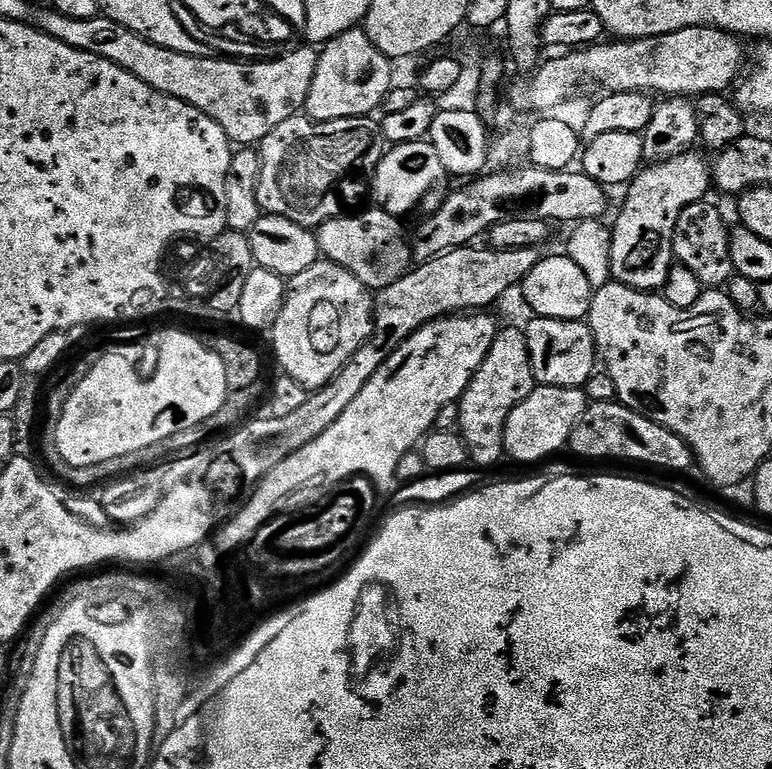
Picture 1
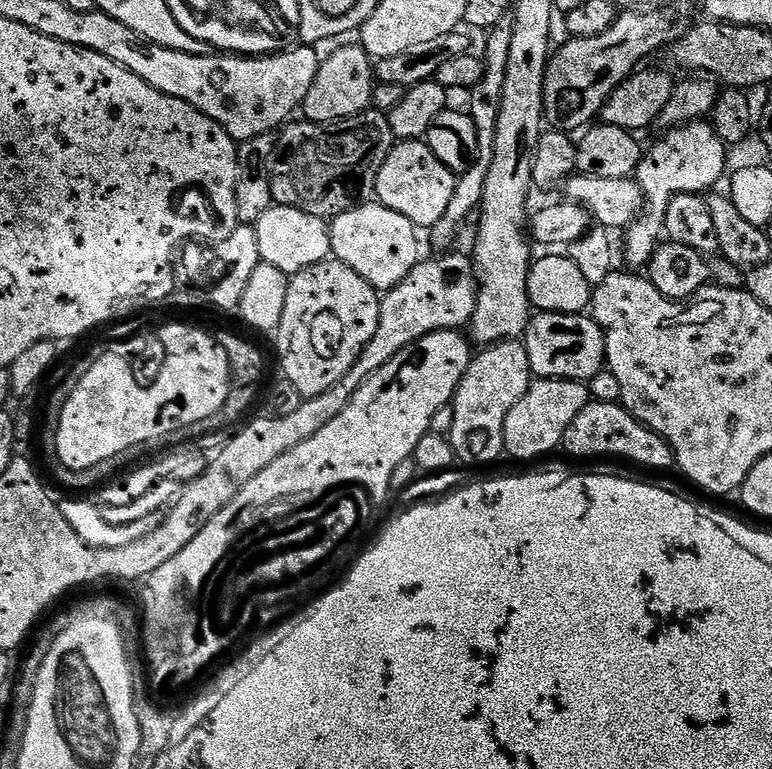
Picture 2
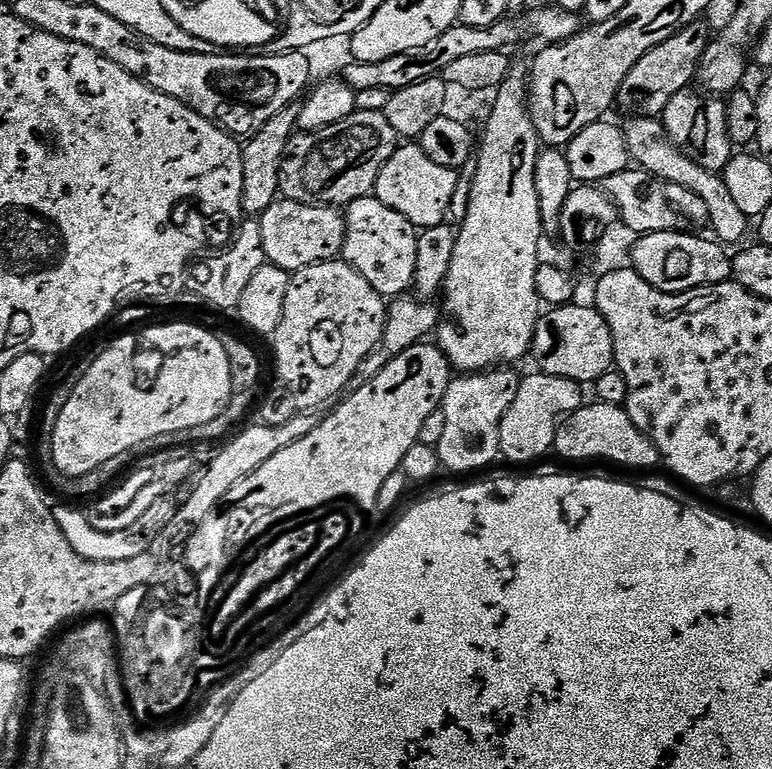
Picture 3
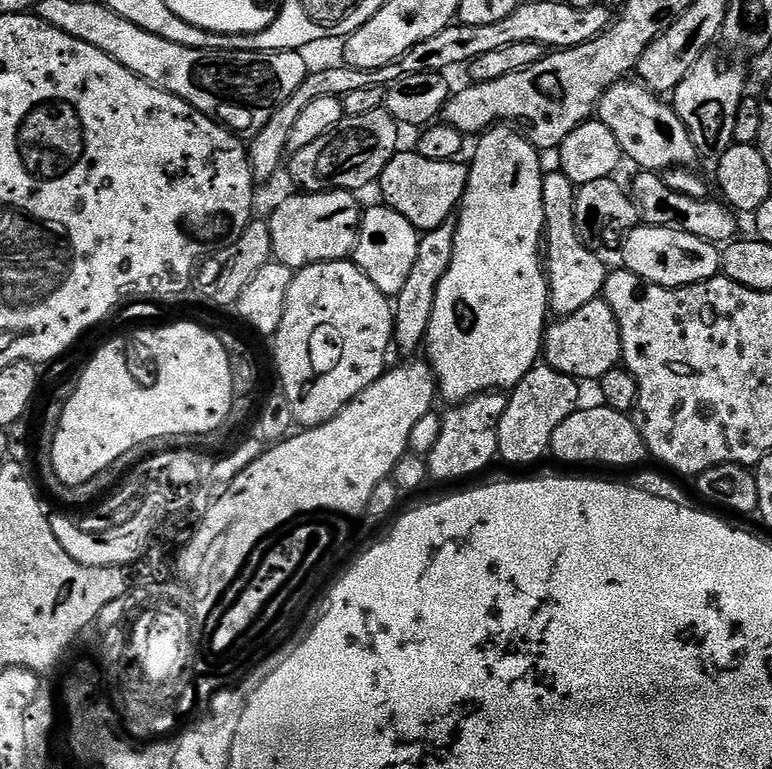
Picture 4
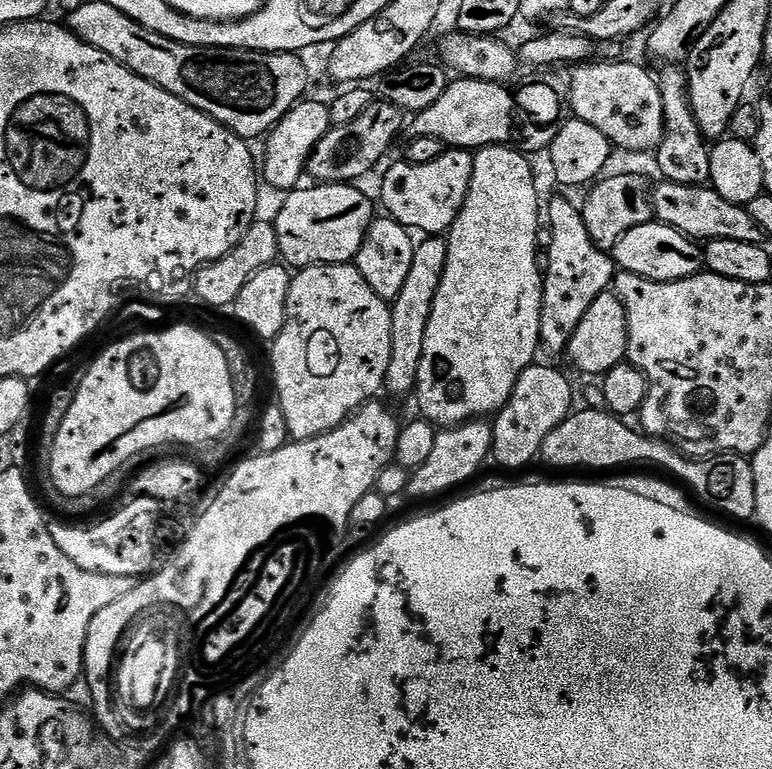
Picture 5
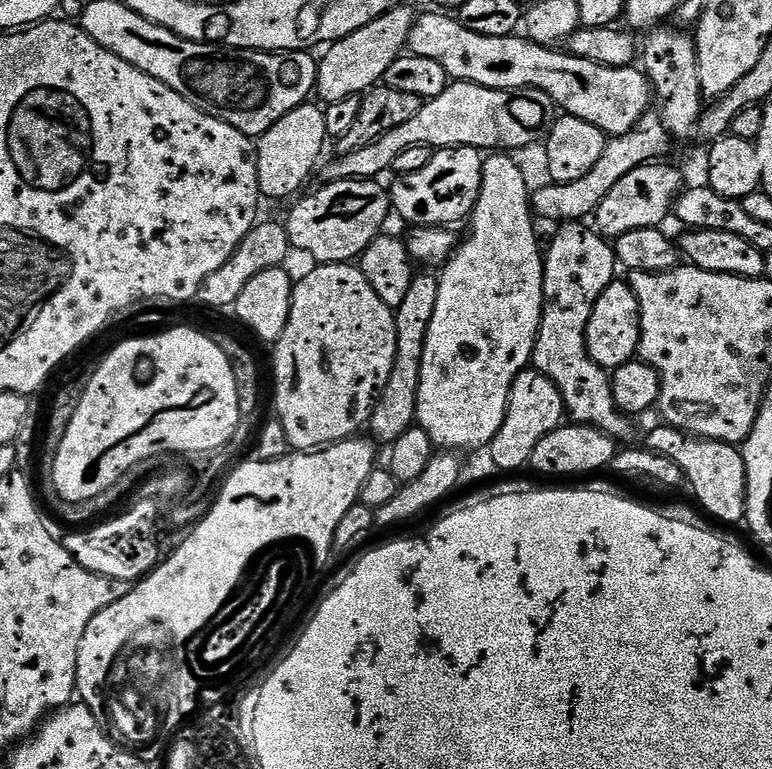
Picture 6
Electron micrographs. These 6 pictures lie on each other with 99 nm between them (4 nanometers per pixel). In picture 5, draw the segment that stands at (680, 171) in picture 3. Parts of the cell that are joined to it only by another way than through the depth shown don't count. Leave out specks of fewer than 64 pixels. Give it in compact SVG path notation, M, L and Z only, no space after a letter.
M620 60L617 64L592 64L585 62L575 65L570 75L570 112L577 120L590 122L594 130L602 130L606 138L617 149L625 148L628 152L648 152L659 148L664 140L664 110L660 82L640 64L627 64Z

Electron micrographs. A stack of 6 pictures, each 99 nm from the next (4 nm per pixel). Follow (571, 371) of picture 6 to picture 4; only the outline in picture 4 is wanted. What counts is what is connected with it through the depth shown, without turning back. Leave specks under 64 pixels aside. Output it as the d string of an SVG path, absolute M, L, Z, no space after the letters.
M559 170L549 171L542 182L542 198L544 199L544 234L543 243L546 245L546 275L548 278L548 307L557 317L574 314L574 310L582 310L586 302L597 299L603 293L604 283L610 268L594 253L589 245L580 239L574 226L574 202L576 201L577 185L573 184L566 174Z

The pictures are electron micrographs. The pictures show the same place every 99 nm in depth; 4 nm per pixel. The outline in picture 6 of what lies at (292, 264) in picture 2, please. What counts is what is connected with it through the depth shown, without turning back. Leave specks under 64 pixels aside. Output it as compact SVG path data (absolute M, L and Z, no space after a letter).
M334 180L325 185L325 188L320 188L309 196L301 195L295 201L297 204L286 219L288 237L297 253L300 251L313 256L316 264L347 264L361 256L366 246L370 246L370 242L381 235L383 228L380 227L387 222L388 212L390 216L390 192L376 180Z

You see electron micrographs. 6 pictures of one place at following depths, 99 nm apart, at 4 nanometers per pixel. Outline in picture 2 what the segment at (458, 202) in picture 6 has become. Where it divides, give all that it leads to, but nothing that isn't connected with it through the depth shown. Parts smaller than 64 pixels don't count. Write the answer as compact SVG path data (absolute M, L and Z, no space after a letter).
M423 139L405 140L393 147L376 179L375 199L390 210L398 210L417 229L431 230L446 214L450 198L454 198L457 173L451 172L430 150Z

